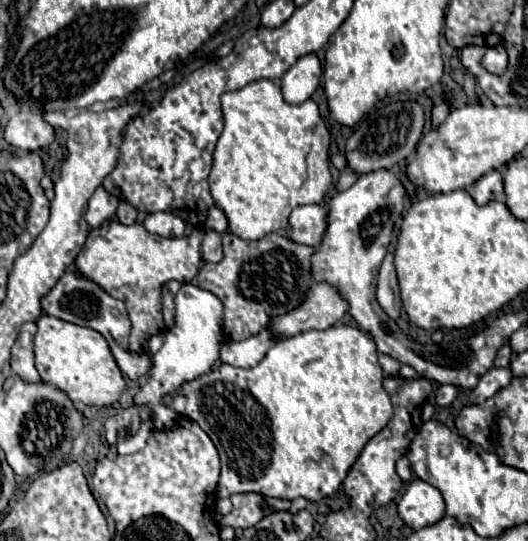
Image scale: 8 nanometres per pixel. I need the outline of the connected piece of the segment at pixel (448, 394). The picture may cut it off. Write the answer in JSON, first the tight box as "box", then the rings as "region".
{"box":[435,385,457,407],"region":[[[441,385],[437,389],[437,393],[435,393],[435,403],[441,405],[441,407],[451,405],[451,401],[455,399],[455,395],[457,395],[457,389],[453,385]]]}

